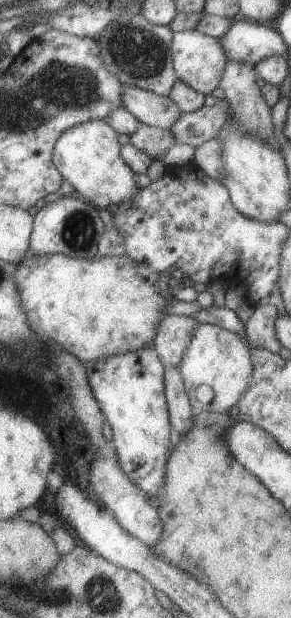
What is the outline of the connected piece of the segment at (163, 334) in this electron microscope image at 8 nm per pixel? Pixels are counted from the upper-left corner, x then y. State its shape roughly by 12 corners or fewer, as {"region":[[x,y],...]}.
{"region":[[168,314],[153,347],[164,367],[178,366],[201,324]]}

